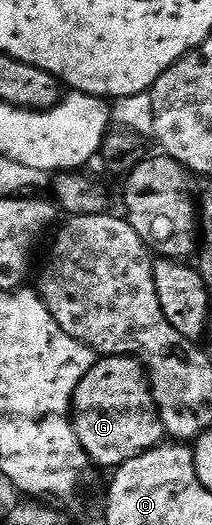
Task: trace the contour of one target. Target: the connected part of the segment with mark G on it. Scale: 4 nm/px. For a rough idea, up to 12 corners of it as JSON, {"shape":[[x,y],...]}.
{"shape":[[96,358],[71,399],[99,469],[165,439],[147,369]]}

